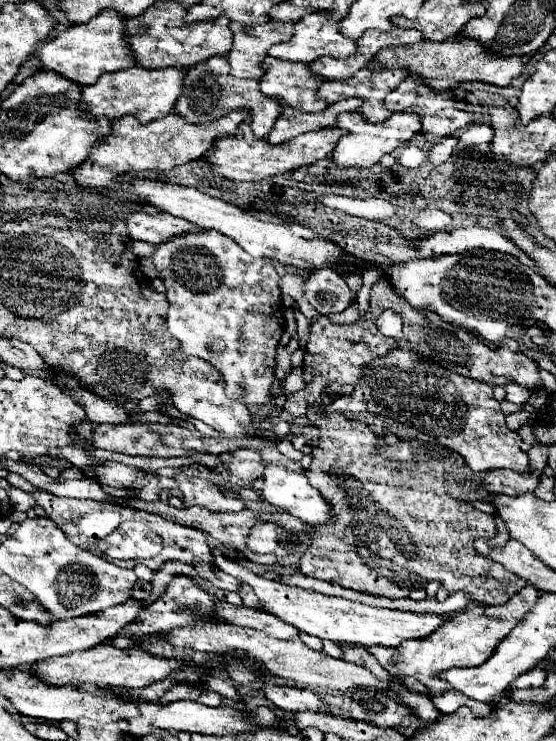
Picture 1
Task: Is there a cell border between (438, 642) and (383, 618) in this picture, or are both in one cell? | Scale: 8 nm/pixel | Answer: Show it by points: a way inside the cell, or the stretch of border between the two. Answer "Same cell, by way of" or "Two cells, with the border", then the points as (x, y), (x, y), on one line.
Two cells, with the border (368, 648), (374, 646), (393, 648), (402, 645), (403, 641), (424, 639), (431, 636), (431, 633), (437, 631), (445, 621), (450, 621), (452, 617)

